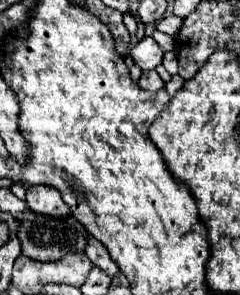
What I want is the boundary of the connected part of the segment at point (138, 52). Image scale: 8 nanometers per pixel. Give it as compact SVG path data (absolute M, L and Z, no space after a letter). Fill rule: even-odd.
M144 38L140 40L132 50L130 50L130 56L134 58L134 62L142 68L142 70L154 70L156 66L162 64L162 48L154 42L154 38Z

